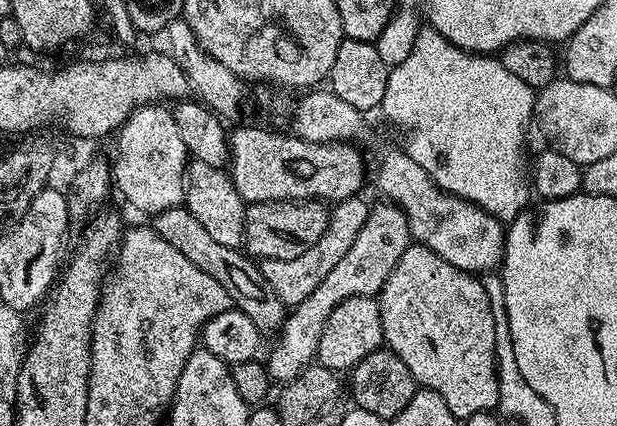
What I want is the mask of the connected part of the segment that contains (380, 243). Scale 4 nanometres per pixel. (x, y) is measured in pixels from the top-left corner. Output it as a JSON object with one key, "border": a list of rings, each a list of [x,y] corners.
{"border":[[[381,203],[371,205],[366,222],[362,222],[362,230],[358,230],[358,238],[354,238],[350,250],[346,250],[346,258],[341,258],[334,270],[330,270],[326,278],[322,278],[318,290],[314,290],[310,298],[302,298],[302,302],[285,315],[284,325],[275,337],[276,345],[273,346],[268,360],[266,359],[266,371],[273,381],[293,380],[303,368],[313,363],[316,360],[318,338],[322,326],[326,324],[326,318],[330,316],[330,310],[334,310],[334,306],[338,306],[338,302],[346,298],[375,297],[379,294],[384,289],[386,278],[390,278],[398,258],[402,258],[409,244],[413,243],[408,225],[409,216],[397,203]]]}

